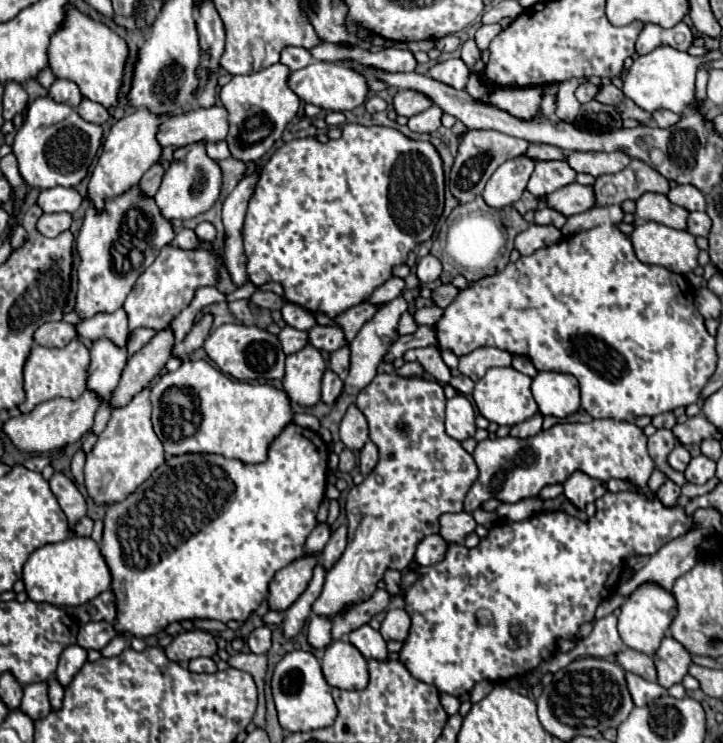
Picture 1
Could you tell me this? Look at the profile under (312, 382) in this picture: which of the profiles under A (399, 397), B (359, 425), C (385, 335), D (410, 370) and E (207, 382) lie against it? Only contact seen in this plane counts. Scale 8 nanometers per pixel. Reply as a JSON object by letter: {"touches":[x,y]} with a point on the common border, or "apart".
{"A":"apart","B":"apart","C":"apart","D":"apart","E":{"touches":[287,395]}}

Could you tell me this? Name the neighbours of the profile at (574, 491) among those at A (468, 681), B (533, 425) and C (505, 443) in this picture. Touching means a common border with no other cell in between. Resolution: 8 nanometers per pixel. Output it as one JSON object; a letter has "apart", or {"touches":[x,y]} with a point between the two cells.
{"A":{"touches":[600,496]},"B":"apart","C":{"touches":[586,474]}}

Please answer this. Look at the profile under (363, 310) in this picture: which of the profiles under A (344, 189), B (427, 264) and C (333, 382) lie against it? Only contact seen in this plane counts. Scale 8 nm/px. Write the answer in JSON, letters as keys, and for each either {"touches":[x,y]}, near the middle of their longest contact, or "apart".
{"A":{"touches":[350,307]},"B":"apart","C":"apart"}

